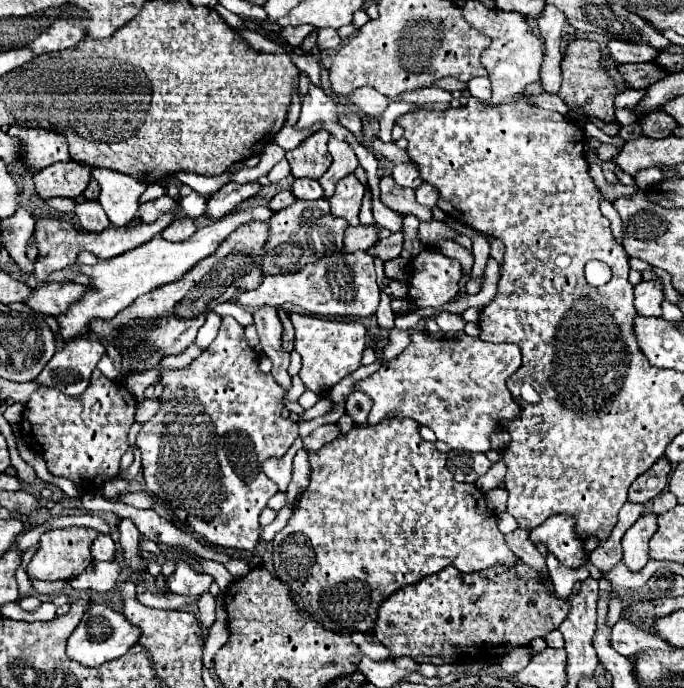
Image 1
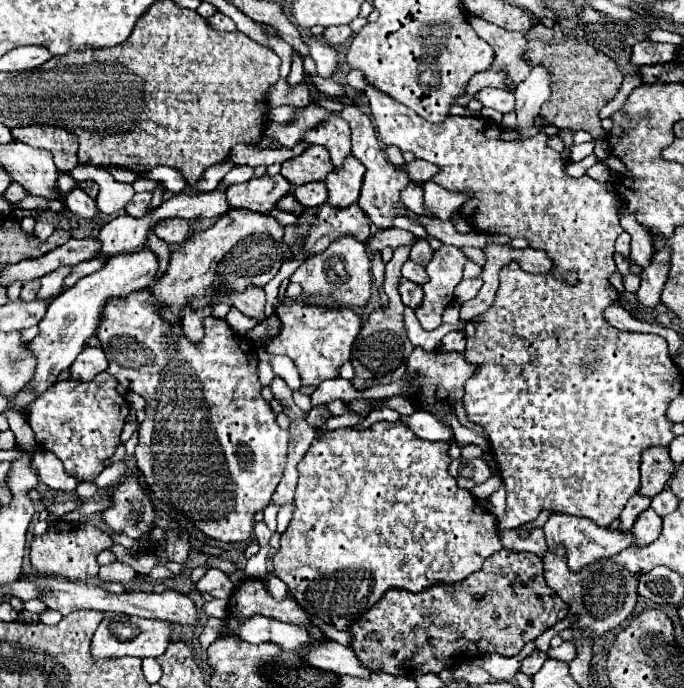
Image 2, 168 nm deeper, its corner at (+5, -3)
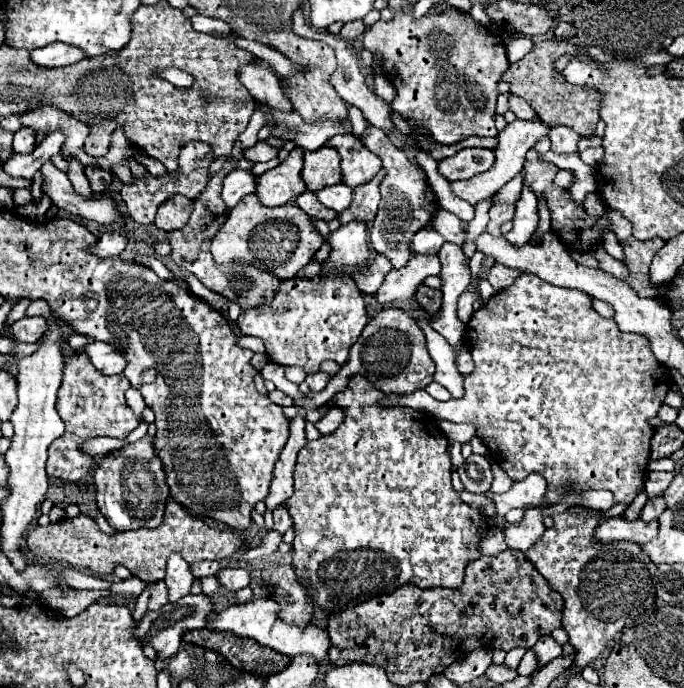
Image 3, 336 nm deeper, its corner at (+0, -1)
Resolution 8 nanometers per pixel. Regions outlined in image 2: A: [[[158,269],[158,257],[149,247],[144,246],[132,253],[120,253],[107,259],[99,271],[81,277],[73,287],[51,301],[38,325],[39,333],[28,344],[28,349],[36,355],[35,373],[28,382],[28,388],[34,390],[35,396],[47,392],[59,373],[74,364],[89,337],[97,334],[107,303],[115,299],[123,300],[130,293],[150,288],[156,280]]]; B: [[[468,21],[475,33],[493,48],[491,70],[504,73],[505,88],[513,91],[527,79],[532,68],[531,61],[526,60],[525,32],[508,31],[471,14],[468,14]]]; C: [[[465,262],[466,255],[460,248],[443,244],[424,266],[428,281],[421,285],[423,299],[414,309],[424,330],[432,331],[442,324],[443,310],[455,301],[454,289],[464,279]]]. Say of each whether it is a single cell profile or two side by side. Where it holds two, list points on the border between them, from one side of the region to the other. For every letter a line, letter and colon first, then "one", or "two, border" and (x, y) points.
A: one
B: one
C: one

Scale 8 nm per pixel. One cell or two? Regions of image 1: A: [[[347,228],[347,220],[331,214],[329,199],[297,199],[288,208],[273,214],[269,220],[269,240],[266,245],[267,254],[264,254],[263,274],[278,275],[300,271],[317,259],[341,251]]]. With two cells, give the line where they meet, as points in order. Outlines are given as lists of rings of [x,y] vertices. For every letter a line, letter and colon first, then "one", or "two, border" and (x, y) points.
A: one

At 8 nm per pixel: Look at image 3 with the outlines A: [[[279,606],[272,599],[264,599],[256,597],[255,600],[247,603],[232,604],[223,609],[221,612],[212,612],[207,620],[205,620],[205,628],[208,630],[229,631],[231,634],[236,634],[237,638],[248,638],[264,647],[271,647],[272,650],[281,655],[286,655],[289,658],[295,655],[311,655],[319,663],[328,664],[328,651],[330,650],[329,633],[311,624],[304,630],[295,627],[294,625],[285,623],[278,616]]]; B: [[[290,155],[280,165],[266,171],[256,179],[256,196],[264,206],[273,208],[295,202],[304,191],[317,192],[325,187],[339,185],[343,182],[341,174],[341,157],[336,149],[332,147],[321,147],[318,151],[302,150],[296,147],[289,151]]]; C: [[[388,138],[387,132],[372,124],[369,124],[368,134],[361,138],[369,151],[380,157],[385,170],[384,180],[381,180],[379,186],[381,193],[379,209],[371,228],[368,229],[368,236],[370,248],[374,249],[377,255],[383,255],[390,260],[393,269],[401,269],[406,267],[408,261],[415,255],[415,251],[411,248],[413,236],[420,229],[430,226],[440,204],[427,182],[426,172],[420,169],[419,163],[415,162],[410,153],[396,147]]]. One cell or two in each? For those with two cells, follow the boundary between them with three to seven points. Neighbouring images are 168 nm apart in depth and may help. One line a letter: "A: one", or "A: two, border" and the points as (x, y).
A: one
B: two, border (305, 152), (303, 154), (301, 178), (307, 189)
C: one

